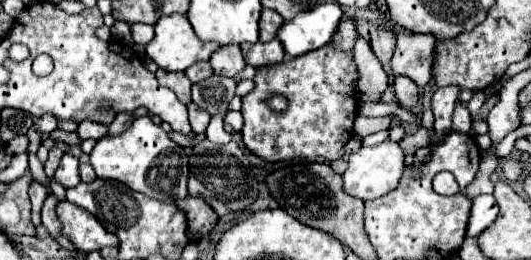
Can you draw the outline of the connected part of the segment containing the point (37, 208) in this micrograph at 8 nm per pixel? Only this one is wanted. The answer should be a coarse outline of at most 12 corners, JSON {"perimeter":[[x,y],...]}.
{"perimeter":[[33,182],[29,196],[35,228],[41,228],[41,208],[47,190]]}

